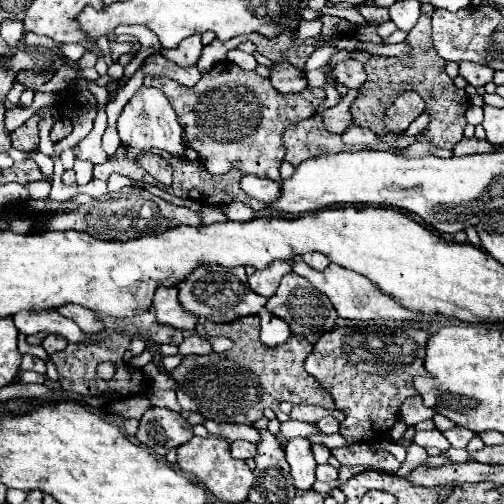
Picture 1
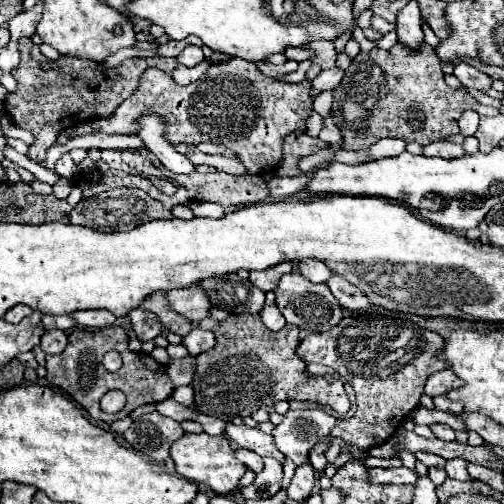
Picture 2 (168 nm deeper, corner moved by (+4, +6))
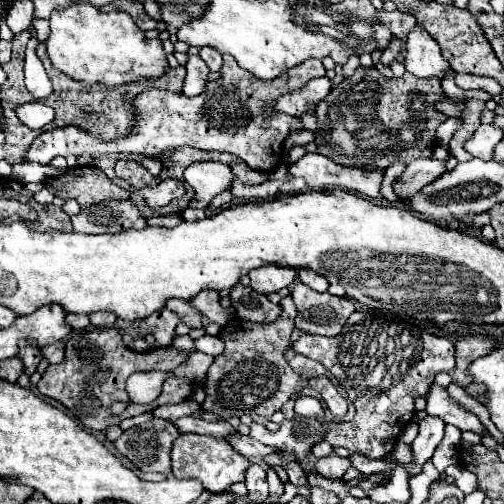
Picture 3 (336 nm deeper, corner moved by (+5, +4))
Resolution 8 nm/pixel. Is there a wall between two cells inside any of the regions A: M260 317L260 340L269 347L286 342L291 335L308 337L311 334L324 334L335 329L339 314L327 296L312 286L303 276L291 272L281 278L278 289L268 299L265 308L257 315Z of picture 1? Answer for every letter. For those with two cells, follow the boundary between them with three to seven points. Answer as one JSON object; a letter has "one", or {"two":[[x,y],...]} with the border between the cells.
{"A":{"two":[[265,308],[281,317],[290,328],[291,334]]}}

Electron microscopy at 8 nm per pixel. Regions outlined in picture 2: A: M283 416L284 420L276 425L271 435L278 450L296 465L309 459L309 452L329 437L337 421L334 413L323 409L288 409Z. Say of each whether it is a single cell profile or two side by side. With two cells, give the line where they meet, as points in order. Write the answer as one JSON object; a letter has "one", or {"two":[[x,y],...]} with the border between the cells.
{"A":"one"}

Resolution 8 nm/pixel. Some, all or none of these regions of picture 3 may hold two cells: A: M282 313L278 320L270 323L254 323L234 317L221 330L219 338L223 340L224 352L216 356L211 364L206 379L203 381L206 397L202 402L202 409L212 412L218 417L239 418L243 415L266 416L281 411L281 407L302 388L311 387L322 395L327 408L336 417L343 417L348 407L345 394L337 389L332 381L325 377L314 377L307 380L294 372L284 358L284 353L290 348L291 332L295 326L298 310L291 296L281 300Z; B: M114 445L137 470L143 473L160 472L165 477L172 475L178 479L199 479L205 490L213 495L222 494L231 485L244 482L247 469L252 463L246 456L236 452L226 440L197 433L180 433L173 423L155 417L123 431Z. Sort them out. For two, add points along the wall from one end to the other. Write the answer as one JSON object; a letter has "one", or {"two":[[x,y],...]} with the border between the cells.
{"A":"one","B":{"two":[[179,432],[172,442],[169,455],[172,474]]}}

